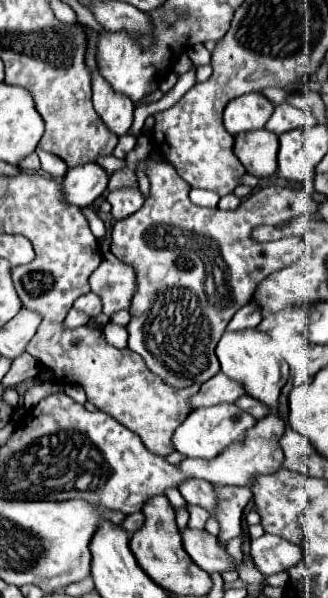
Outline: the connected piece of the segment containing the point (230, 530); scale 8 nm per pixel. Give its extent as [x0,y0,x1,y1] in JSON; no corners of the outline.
[213,486,251,546]

